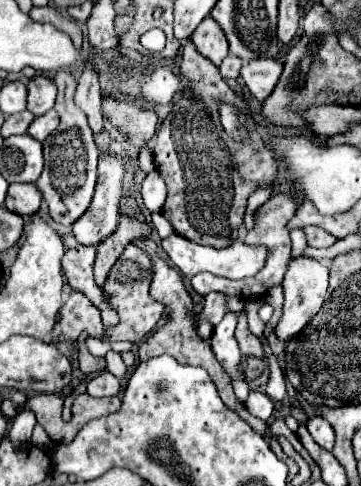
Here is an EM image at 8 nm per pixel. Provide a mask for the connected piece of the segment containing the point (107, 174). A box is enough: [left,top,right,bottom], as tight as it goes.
[72,152,124,246]

